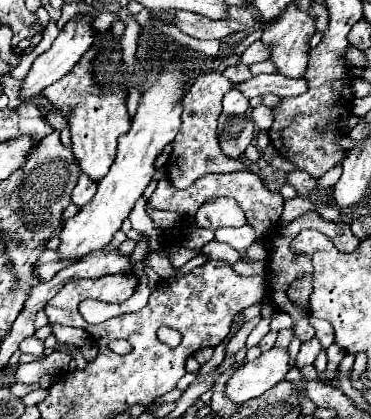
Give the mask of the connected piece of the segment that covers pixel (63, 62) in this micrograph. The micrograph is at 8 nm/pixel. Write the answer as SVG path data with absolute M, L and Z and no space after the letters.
M75 16L73 20L69 20L69 22L65 24L65 28L61 30L61 34L55 38L53 46L51 46L47 52L43 52L41 56L37 56L37 60L33 62L29 74L23 78L23 86L21 86L21 90L19 90L19 100L21 100L21 102L27 102L27 100L31 100L31 98L43 94L43 90L45 90L47 86L51 86L53 82L57 82L59 78L63 78L63 76L79 62L79 58L81 58L81 56L89 50L89 46L93 44L93 30L91 30L89 24L91 24L91 18L89 18L89 16Z

